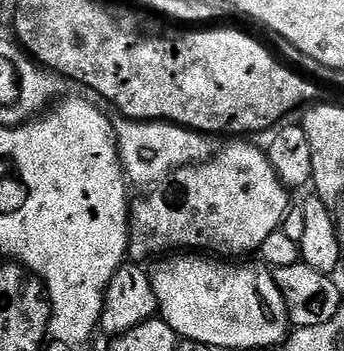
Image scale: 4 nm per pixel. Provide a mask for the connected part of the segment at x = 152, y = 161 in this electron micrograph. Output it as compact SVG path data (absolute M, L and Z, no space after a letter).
M129 121L114 122L115 145L119 149L119 162L132 186L140 185L143 191L158 186L167 176L184 165L198 165L210 158L213 148L206 136L187 129L183 125L172 125L170 121Z

